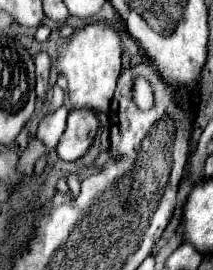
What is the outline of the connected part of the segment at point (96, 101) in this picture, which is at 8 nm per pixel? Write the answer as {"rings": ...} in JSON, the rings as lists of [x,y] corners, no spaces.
{"rings":[[[94,22],[82,30],[76,30],[68,42],[58,46],[58,56],[52,62],[52,68],[56,74],[66,76],[68,94],[74,108],[90,108],[94,112],[108,110],[118,74],[122,70],[120,54],[122,54],[120,36],[116,34],[112,26],[102,24],[102,22]]]}

